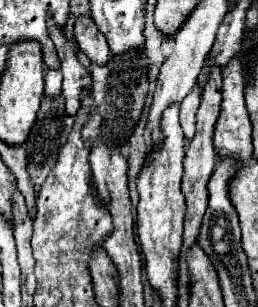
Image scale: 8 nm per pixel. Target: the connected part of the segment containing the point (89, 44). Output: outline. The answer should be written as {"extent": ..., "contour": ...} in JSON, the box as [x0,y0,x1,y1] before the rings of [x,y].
{"extent":[74,17,112,63],"contour":[[[78,17],[74,35],[78,41],[78,47],[90,57],[92,63],[108,63],[112,59],[112,53],[106,45],[106,37],[98,31],[94,21],[90,17]]]}

